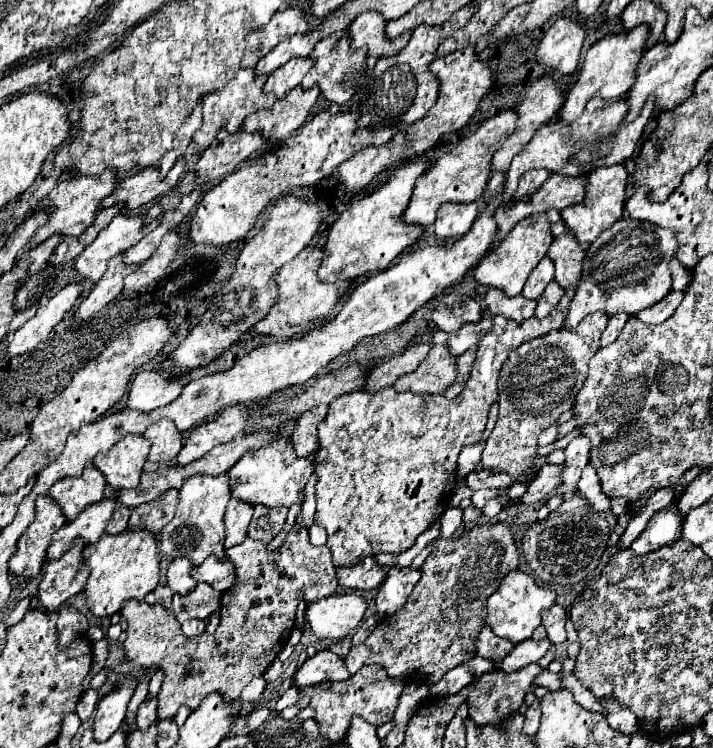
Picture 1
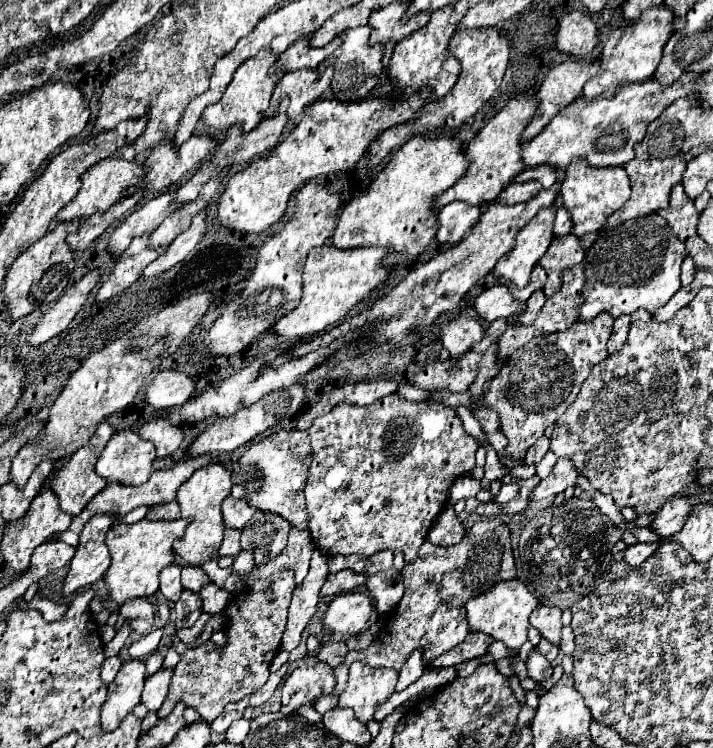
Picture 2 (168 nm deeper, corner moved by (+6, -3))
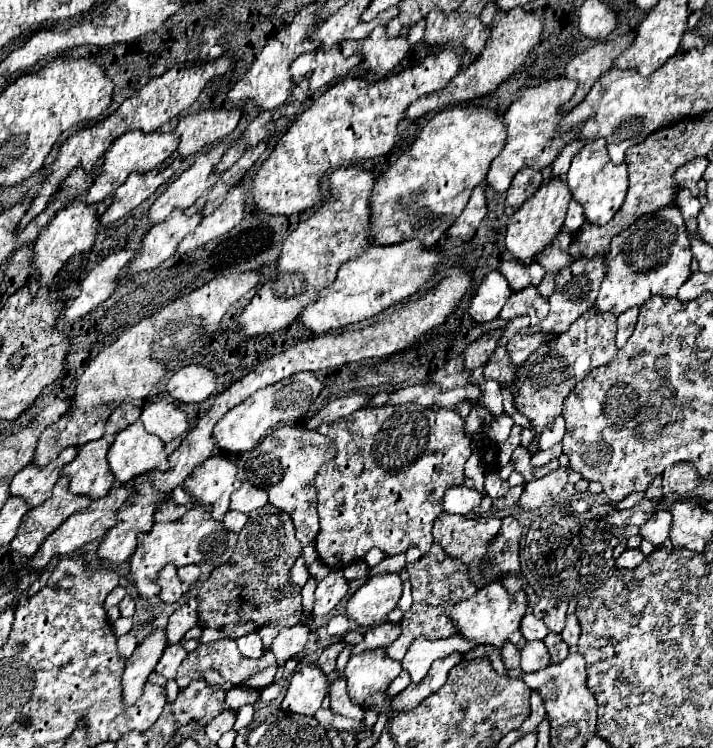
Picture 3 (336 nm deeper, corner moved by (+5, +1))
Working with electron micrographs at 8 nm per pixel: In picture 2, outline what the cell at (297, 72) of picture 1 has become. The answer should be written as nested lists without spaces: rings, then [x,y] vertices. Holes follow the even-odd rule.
[[[308,37],[296,39],[276,61],[276,67],[284,73],[296,71],[296,69],[316,69],[320,61],[332,55],[332,51],[340,45],[340,39],[332,39],[328,45],[316,49],[308,47]]]

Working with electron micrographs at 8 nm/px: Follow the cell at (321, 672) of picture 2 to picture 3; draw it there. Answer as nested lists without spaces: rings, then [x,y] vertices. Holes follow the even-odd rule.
[[[315,665],[303,667],[291,677],[281,707],[289,713],[315,715],[327,695],[327,689],[327,675],[323,675]]]

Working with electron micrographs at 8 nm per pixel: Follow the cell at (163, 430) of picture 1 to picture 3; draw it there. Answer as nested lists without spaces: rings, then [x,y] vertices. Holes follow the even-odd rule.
[[[157,401],[157,403],[147,405],[141,413],[141,421],[145,429],[161,437],[163,443],[183,437],[189,429],[187,415],[171,401]]]

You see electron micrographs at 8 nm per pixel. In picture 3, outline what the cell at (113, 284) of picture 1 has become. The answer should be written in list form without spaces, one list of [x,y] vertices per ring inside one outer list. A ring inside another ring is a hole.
[[[173,209],[173,213],[165,221],[151,227],[151,231],[145,235],[143,249],[129,263],[129,271],[131,273],[149,271],[155,269],[159,263],[163,263],[165,259],[169,259],[177,251],[181,239],[187,233],[191,233],[201,223],[201,219],[203,219],[201,213],[189,217],[185,215],[185,209]]]

